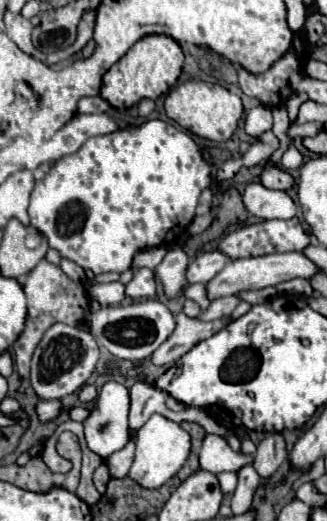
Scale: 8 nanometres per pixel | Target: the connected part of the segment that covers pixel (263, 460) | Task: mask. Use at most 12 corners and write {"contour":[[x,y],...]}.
{"contour":[[272,433],[258,445],[252,467],[270,479],[286,459],[284,439]]}

